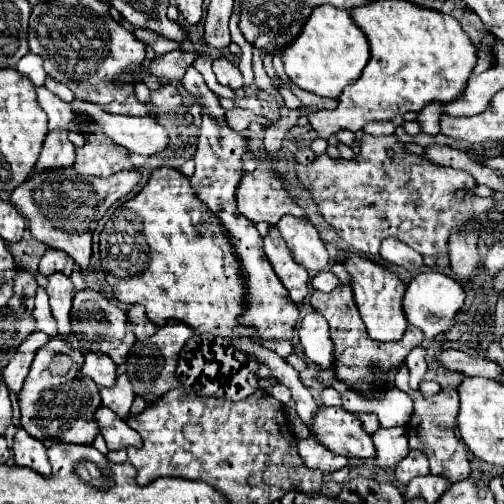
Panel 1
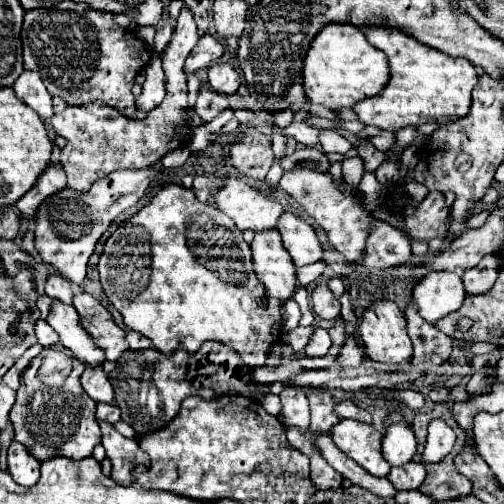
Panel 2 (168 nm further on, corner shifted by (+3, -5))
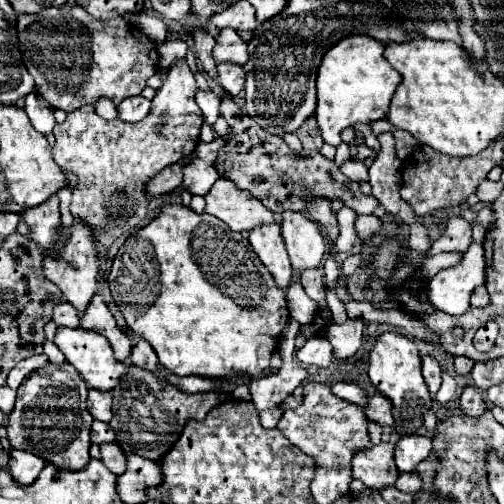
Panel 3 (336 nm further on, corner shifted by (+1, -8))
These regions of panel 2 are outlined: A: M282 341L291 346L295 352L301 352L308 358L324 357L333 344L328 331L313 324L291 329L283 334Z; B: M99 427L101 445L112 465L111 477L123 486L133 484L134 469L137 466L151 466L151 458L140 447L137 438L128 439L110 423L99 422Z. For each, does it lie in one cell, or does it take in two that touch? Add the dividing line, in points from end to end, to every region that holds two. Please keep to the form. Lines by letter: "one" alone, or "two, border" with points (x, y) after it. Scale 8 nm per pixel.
A: two, border (316, 326), (304, 347), (303, 353)
B: one

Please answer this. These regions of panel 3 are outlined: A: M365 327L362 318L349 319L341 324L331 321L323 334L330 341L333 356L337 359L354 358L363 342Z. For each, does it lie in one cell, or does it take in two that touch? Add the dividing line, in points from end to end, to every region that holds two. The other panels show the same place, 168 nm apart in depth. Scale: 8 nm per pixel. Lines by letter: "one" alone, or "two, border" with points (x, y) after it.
A: one

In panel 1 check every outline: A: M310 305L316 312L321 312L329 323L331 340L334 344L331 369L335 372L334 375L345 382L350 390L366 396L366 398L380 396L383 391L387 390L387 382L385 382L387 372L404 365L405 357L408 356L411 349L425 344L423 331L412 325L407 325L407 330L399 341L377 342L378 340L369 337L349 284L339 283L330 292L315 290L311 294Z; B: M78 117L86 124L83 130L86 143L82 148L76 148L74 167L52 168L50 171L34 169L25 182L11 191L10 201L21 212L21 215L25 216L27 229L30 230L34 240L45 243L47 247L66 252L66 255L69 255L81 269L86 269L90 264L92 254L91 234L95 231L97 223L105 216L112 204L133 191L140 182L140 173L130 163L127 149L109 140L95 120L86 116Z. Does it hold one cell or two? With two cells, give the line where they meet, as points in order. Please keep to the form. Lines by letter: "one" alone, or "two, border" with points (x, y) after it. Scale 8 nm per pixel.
A: one
B: two, border (74, 167), (82, 175), (94, 176), (110, 175), (120, 169), (132, 168)

